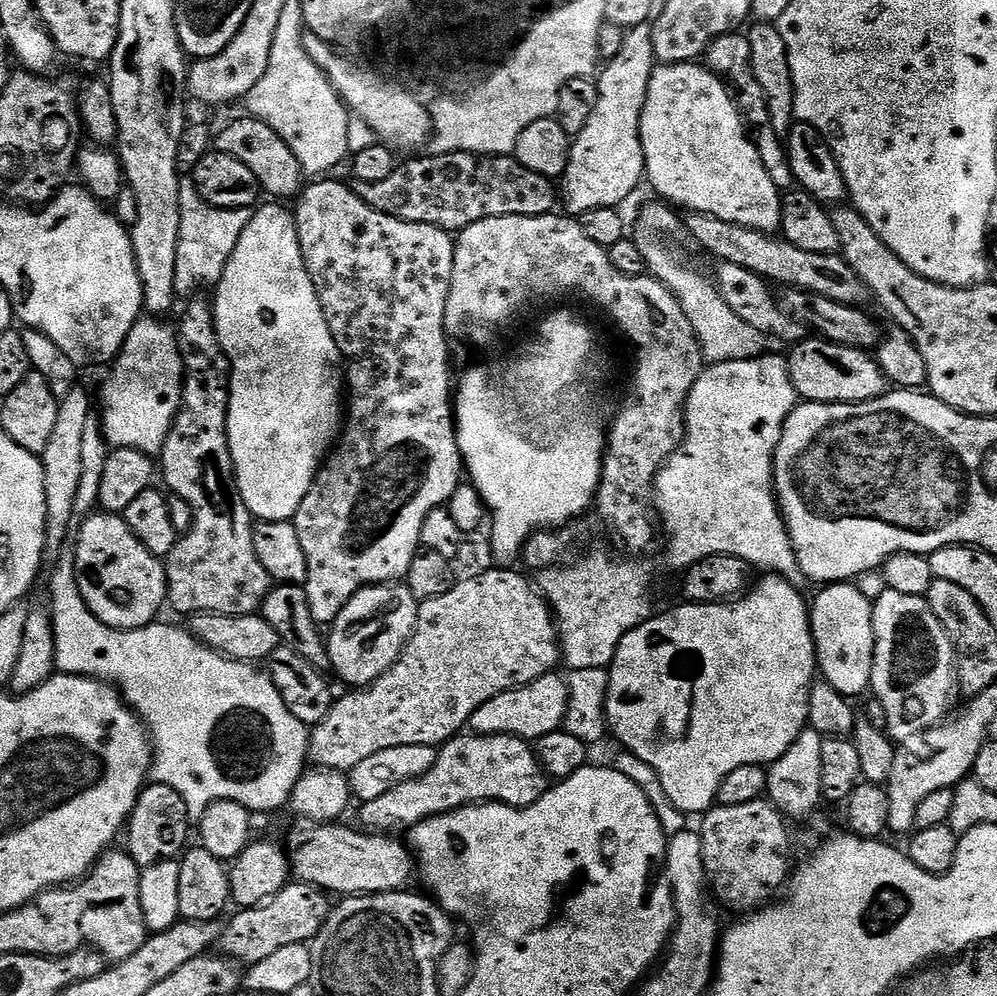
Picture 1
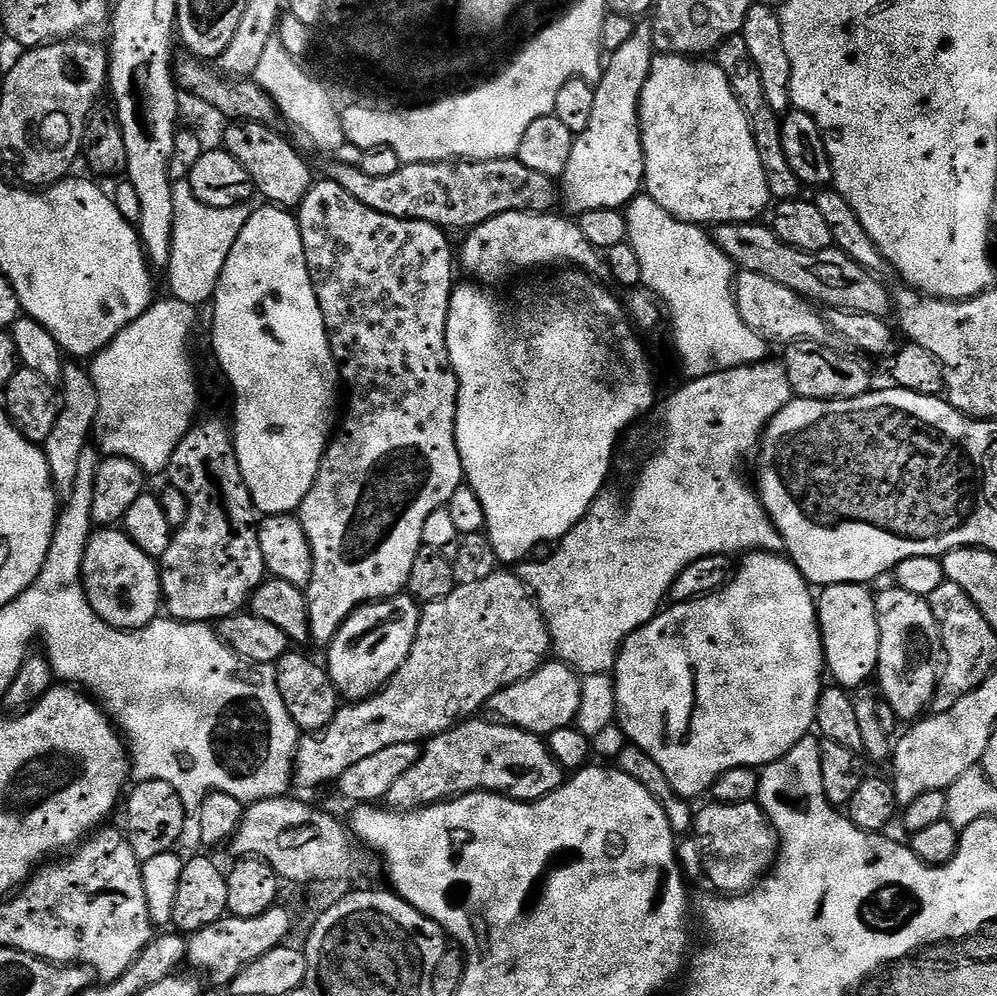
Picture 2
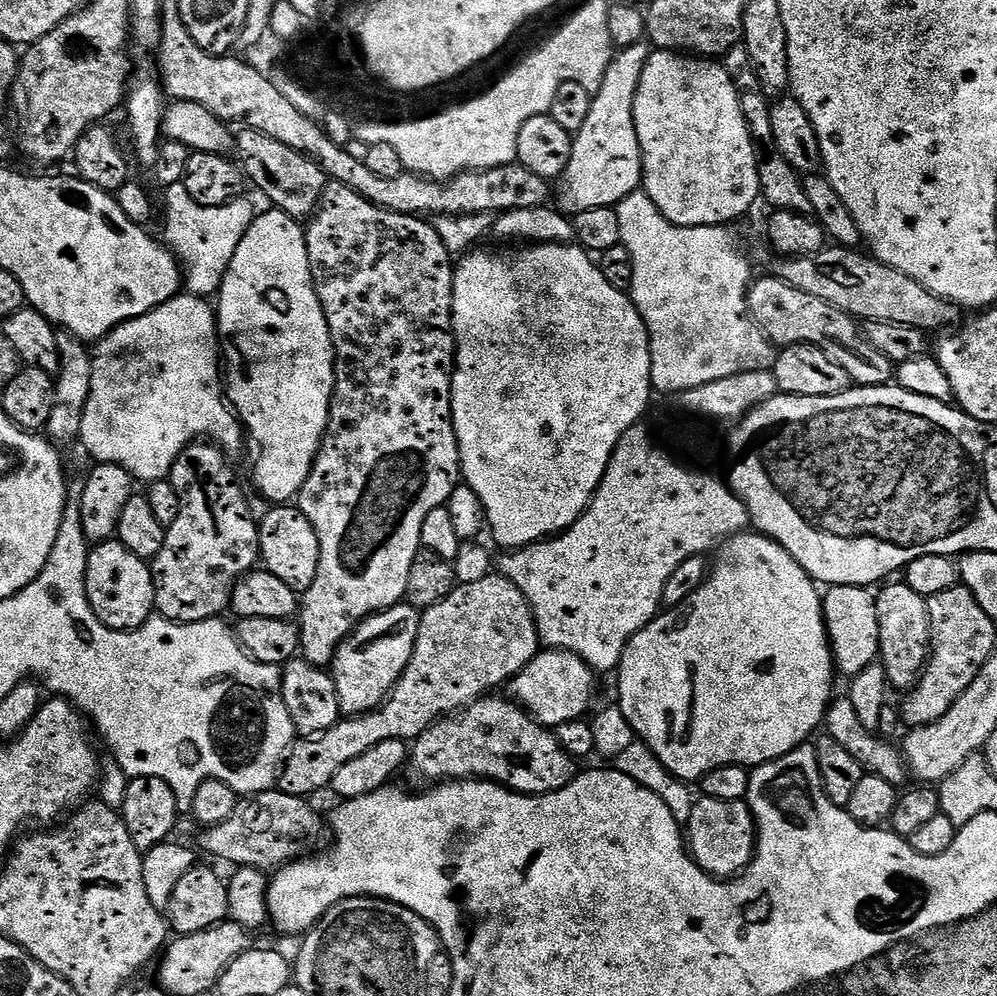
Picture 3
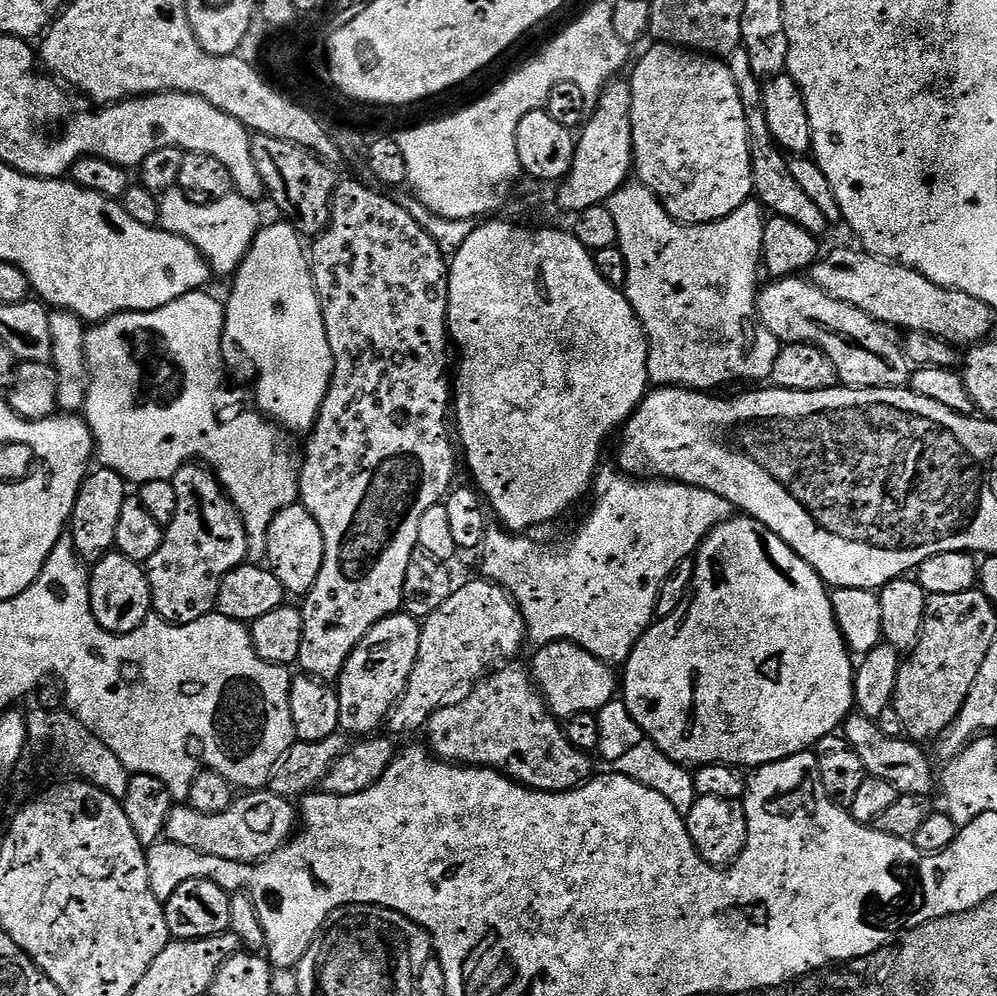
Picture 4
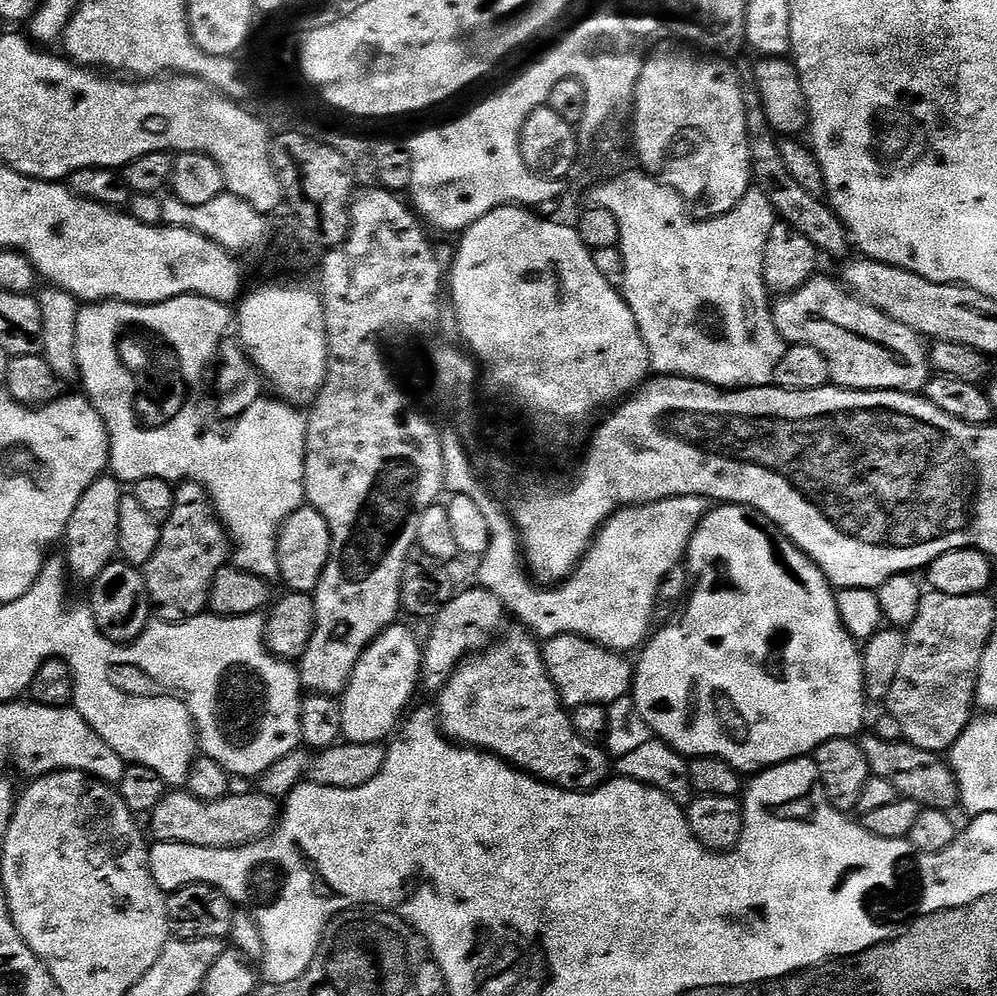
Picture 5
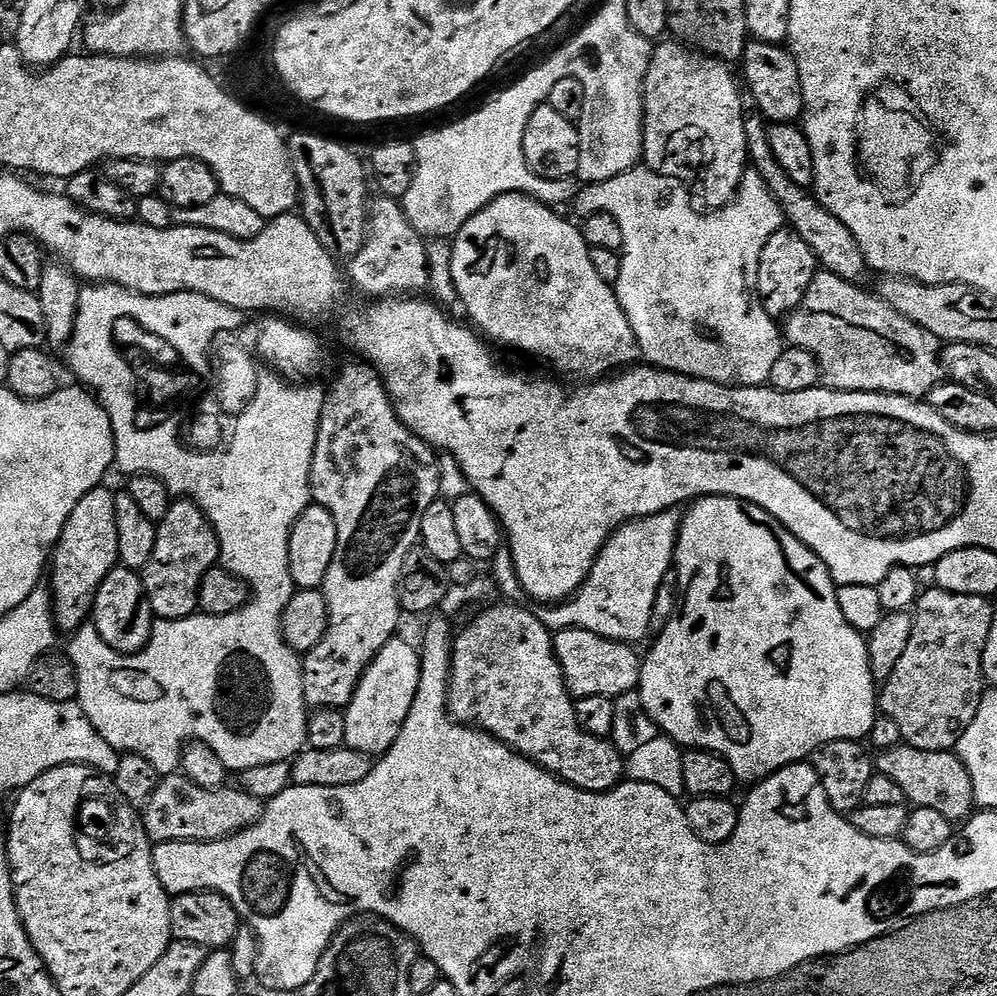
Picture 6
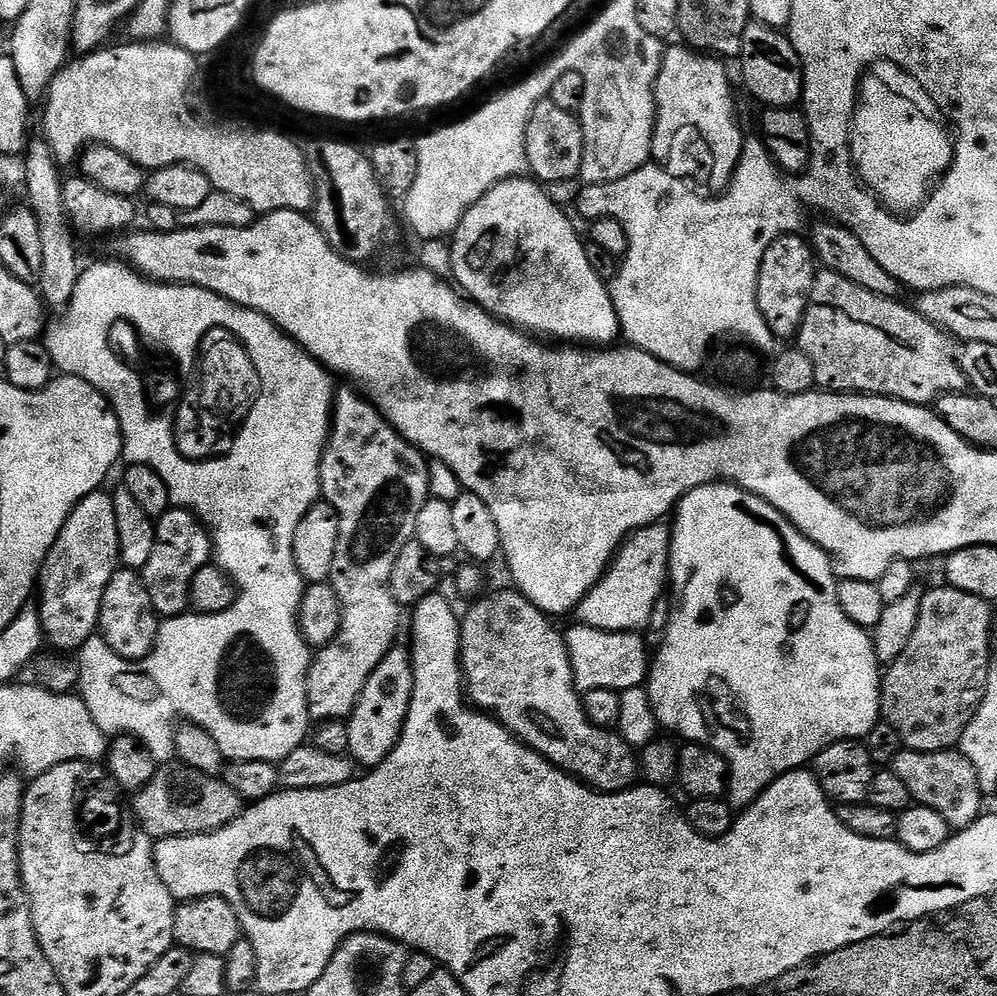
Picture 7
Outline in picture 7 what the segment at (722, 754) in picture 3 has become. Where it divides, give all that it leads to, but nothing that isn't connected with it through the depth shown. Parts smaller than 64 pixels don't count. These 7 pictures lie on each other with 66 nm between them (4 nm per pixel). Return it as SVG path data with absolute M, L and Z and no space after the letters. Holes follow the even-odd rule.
M717 482L715 484L703 484L694 490L690 490L690 494L686 494L680 500L674 509L674 517L676 521L671 521L670 531L672 534L672 553L668 559L668 567L670 569L670 596L674 601L672 617L668 623L666 630L666 638L662 642L660 648L655 649L654 659L650 664L650 671L646 681L646 689L649 694L649 700L653 706L653 712L656 715L657 722L661 729L669 728L672 732L677 732L680 736L685 736L685 741L694 744L705 744L707 748L714 749L718 754L722 754L722 758L726 758L728 763L728 790L727 799L730 801L733 809L743 810L749 808L752 803L765 792L773 782L780 776L785 776L787 772L795 772L803 769L805 766L811 765L816 755L826 746L830 746L839 740L860 740L868 735L869 730L876 725L881 719L882 709L880 707L880 694L882 691L882 665L876 656L876 648L872 645L872 638L867 628L860 628L854 622L850 622L850 618L846 618L846 614L842 610L842 606L838 602L838 576L834 571L834 561L827 552L823 552L819 546L810 538L806 538L800 531L792 525L777 508L770 506L770 502L766 502L758 494L747 492L745 488L741 488L739 484L730 484L727 482Z

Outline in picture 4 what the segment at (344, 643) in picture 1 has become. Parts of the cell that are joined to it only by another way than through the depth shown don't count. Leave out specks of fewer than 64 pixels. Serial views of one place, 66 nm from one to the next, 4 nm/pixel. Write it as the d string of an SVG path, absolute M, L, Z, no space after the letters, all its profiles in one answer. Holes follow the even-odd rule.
M401 610L393 616L382 618L382 622L372 627L370 634L366 634L366 638L354 646L338 681L340 726L345 733L364 738L379 733L385 727L416 665L420 626L421 621L417 617Z

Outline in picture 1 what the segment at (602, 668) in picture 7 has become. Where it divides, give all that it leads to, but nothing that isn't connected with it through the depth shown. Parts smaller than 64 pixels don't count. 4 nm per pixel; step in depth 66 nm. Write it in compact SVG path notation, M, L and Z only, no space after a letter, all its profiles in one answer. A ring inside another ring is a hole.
M555 671L546 673L542 678L534 678L526 686L517 686L490 698L470 717L467 727L478 736L521 736L523 740L535 742L546 734L561 731L567 714L568 681Z

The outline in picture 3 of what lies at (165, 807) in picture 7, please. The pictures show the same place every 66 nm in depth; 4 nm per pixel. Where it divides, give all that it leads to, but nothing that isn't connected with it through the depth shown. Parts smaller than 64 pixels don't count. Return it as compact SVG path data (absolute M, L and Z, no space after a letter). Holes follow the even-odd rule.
M279 790L259 792L256 796L249 796L243 802L237 803L236 812L226 822L205 827L200 836L200 844L212 856L225 860L231 866L241 868L258 868L261 870L279 870L285 864L292 863L309 855L310 850L321 847L320 835L326 832L326 820L311 808L309 801L302 796L291 796Z

